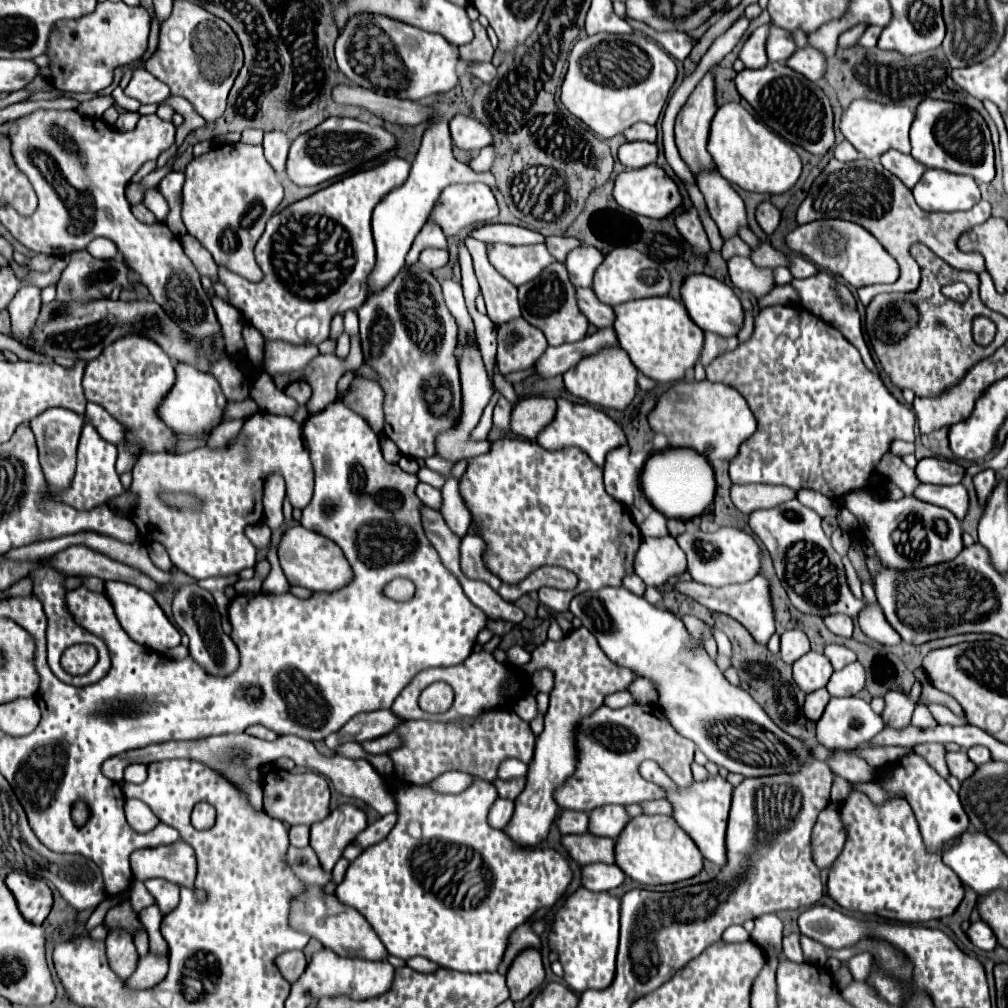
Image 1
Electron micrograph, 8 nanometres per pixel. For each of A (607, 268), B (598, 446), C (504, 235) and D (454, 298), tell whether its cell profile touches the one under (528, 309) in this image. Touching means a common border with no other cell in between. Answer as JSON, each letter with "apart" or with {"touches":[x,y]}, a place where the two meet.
{"A":"apart","B":"apart","C":"apart","D":"apart"}

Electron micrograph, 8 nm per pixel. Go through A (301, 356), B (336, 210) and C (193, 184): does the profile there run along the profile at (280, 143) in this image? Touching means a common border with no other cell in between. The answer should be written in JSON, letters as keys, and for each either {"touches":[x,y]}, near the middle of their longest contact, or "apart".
{"A":"apart","B":"apart","C":{"touches":[268,161]}}

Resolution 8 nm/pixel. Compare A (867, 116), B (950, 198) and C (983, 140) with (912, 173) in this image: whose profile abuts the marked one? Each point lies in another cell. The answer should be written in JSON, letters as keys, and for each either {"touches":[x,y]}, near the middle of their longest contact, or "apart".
{"A":{"touches":[894,149]},"B":{"touches":[919,178]},"C":{"touches":[918,160]}}

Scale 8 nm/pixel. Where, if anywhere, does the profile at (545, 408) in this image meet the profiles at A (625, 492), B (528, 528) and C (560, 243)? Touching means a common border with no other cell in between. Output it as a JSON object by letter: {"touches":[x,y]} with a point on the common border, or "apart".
{"A":"apart","B":{"touches":[524,440]},"C":"apart"}

